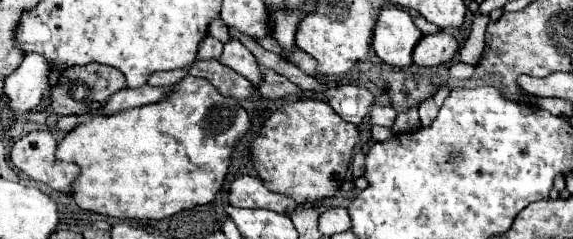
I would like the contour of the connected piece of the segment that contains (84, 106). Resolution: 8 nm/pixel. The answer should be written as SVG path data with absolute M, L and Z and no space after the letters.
M89 63L83 67L69 67L59 75L59 81L51 87L49 95L49 107L57 115L83 115L97 111L113 93L125 87L125 79L119 73L119 69L113 69L111 65L97 65Z

